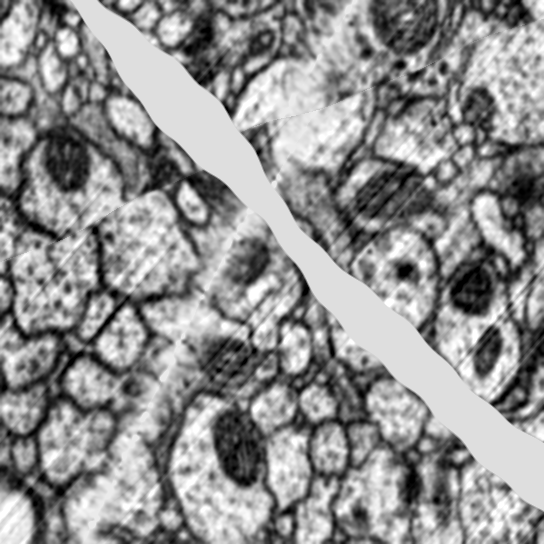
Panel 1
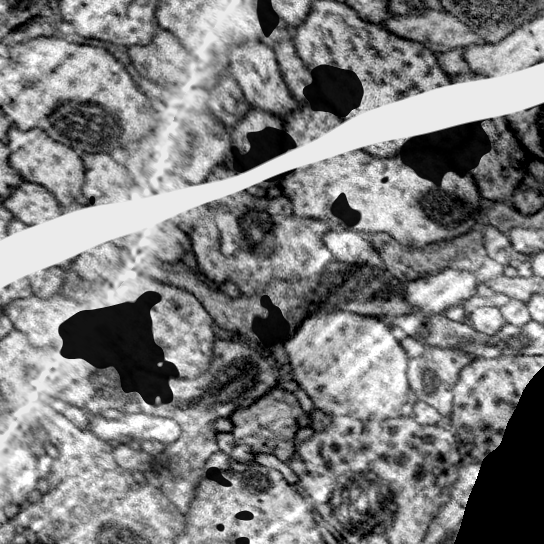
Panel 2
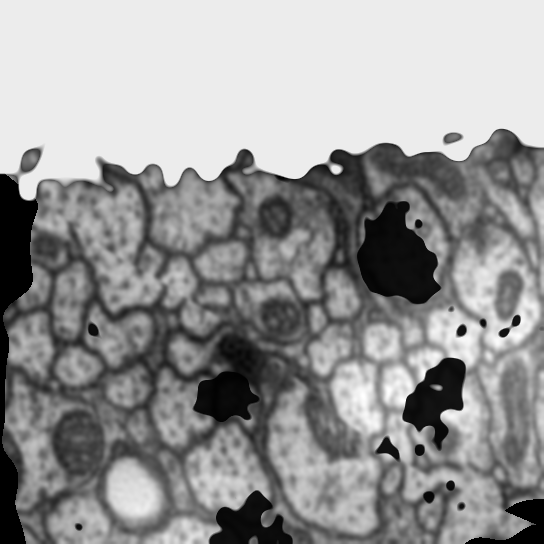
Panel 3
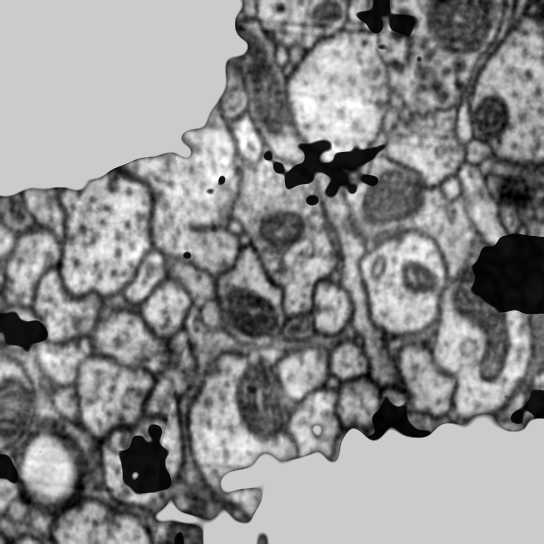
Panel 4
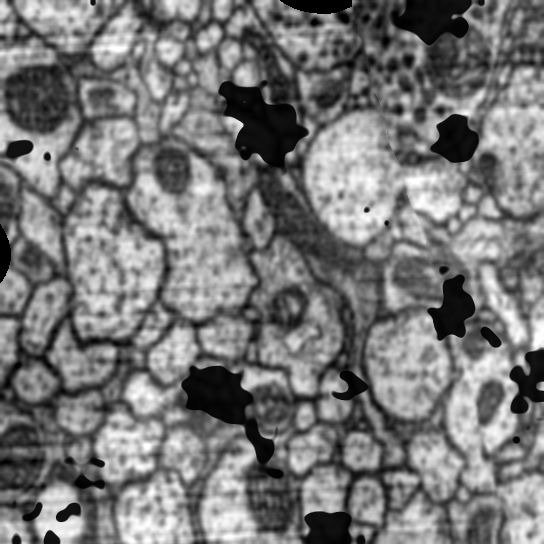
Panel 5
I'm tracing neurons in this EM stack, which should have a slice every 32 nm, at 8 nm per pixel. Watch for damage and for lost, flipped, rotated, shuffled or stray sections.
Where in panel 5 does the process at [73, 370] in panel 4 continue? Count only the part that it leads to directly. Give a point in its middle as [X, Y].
[81, 416]

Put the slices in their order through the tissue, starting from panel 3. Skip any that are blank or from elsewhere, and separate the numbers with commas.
3, 5, 2, 1, 4

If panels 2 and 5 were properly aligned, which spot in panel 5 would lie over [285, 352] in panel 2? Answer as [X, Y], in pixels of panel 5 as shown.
[366, 245]

